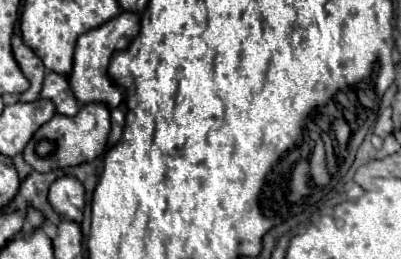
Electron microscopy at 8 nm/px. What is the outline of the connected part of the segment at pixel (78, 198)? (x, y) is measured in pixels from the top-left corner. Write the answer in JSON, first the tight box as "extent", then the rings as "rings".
{"extent":[48,177,86,223],"rings":[[[60,177],[50,185],[48,201],[56,213],[80,223],[86,205],[84,187],[76,177]]]}

